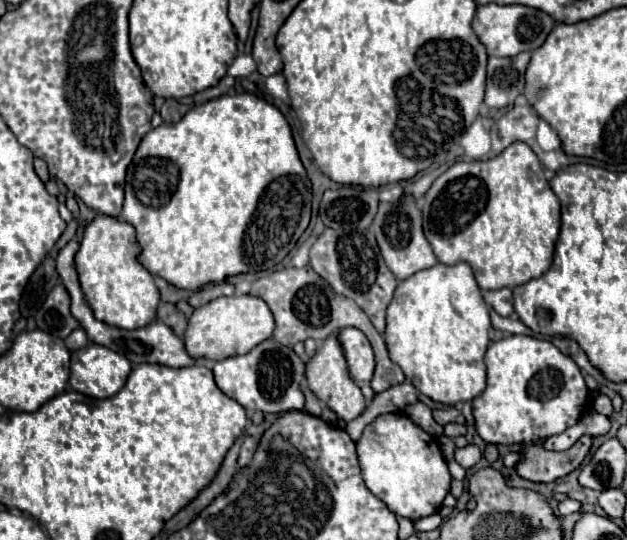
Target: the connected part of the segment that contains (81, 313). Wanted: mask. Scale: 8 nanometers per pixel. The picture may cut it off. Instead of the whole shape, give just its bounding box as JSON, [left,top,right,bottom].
[57,240,201,368]

